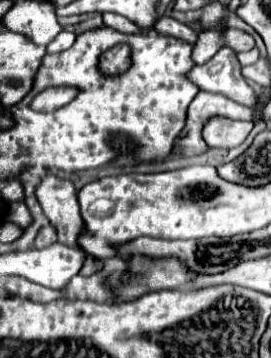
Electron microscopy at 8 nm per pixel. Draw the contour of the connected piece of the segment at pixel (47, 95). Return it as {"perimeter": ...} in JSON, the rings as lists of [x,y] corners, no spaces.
{"perimeter":[[[59,86],[59,87],[50,87],[43,91],[40,91],[40,95],[34,97],[34,101],[30,103],[30,107],[34,111],[56,111],[60,107],[68,104],[74,95],[78,94],[78,89],[75,87]]]}

